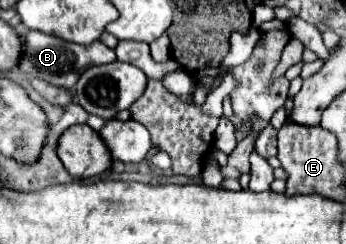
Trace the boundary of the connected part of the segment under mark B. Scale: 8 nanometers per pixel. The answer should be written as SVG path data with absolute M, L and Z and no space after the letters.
M24 30L22 32L22 40L26 46L26 54L20 60L20 70L46 80L48 84L54 86L62 86L66 90L72 90L76 80L80 78L80 74L88 68L88 66L96 66L96 64L108 64L116 60L116 54L112 48L108 48L106 44L102 44L100 40L88 44L88 46L80 46L80 44L72 44L68 40L60 40L58 36L48 36L44 32L36 32L36 30Z

